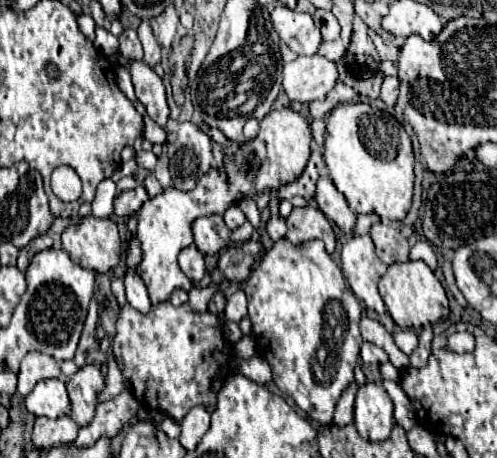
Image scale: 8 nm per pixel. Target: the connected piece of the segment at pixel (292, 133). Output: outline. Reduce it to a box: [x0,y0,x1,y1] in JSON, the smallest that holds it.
[137,107,313,305]

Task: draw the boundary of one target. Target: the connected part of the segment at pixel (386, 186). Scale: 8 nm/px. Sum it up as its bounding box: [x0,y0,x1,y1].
[323,103,415,221]

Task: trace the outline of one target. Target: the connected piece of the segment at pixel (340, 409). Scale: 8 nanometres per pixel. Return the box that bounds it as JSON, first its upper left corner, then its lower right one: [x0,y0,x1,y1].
[333,383,357,427]

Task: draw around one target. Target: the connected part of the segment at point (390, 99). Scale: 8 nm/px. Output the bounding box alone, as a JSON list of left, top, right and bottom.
[381,77,399,107]

